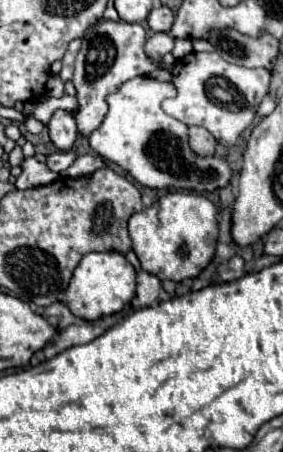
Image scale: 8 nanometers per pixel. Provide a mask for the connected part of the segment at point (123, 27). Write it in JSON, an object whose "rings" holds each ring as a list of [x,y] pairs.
{"rings":[[[100,20],[90,30],[86,30],[82,38],[82,48],[76,56],[76,70],[74,70],[74,86],[78,92],[78,104],[80,110],[76,112],[78,132],[84,136],[90,134],[90,130],[98,128],[102,124],[102,118],[108,112],[106,96],[114,92],[122,82],[150,74],[158,66],[152,64],[144,52],[146,42],[146,30],[140,24],[128,24],[128,22],[112,22],[112,20]]]}

